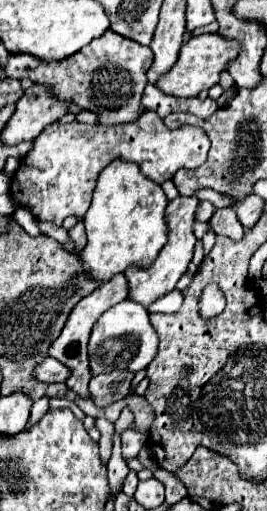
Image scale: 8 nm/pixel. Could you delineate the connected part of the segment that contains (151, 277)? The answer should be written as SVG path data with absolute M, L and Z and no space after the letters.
M177 196L175 200L171 200L167 204L165 220L169 222L169 238L167 238L167 244L161 248L157 260L147 270L139 270L139 268L125 270L125 278L127 278L127 286L129 286L129 300L139 302L145 308L149 308L149 304L153 304L157 298L169 294L175 288L175 284L179 282L179 278L185 274L185 270L191 262L191 256L193 256L193 246L197 242L195 236L193 236L197 204L199 204L199 200L193 198L193 196L191 198Z

